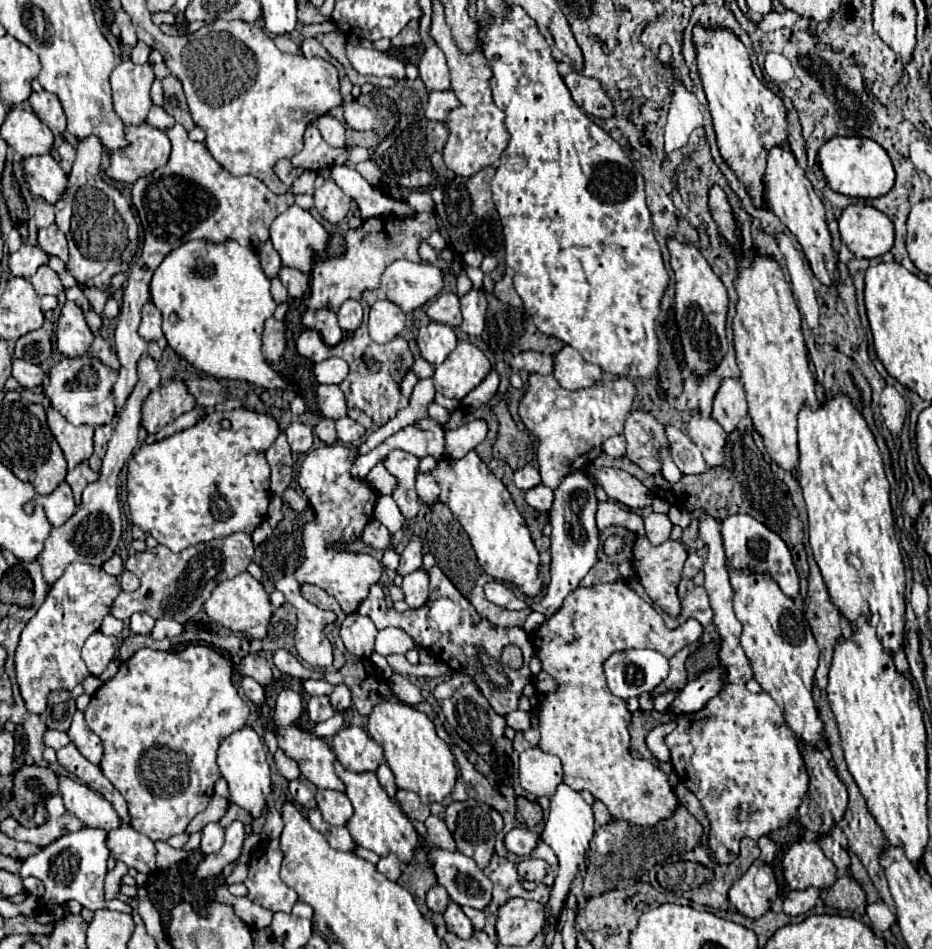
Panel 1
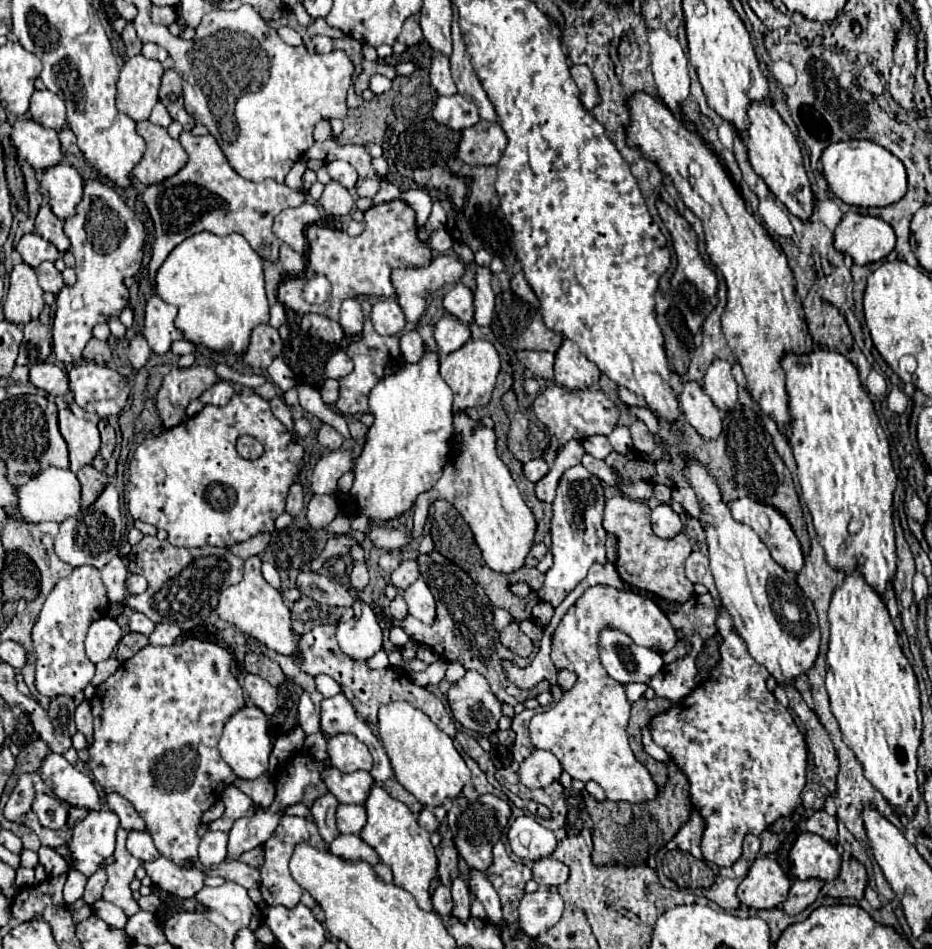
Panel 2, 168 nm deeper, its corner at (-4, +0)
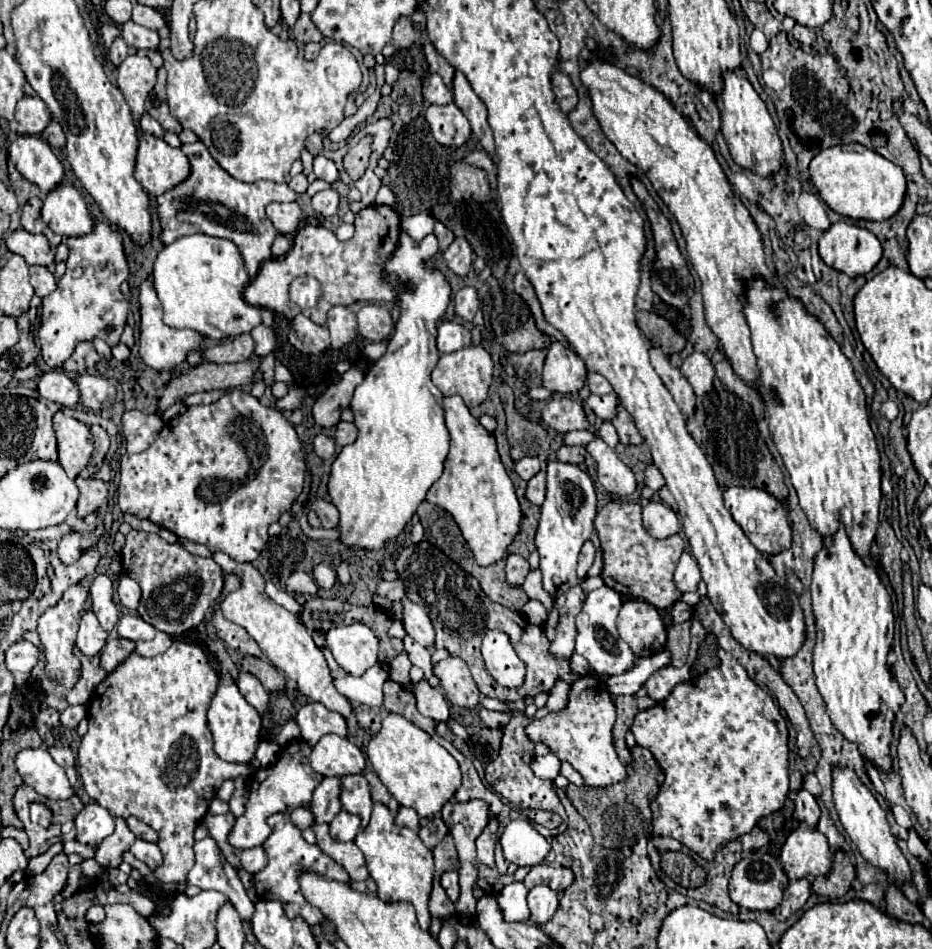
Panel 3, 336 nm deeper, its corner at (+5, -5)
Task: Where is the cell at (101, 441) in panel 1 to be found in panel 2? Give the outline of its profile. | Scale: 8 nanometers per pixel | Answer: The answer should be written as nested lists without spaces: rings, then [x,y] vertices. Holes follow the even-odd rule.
[[[104,419],[98,423],[98,429],[100,429],[100,435],[102,435],[102,449],[100,449],[100,453],[102,453],[104,459],[110,459],[110,455],[112,455],[112,451],[116,447],[116,433],[108,425],[108,421],[104,421]]]

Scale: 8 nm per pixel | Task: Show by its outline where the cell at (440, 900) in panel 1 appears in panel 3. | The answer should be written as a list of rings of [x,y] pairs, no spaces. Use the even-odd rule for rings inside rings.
[[[441,884],[433,886],[431,898],[429,898],[429,912],[431,912],[431,916],[437,916],[437,918],[447,918],[447,916],[455,914],[455,904],[449,902]]]

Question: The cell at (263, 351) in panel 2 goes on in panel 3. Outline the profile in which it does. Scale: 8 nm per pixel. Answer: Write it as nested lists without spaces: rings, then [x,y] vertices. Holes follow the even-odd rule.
[[[241,334],[233,340],[207,348],[203,352],[203,360],[215,362],[215,364],[231,364],[231,362],[245,362],[253,354],[255,354],[255,342],[253,342],[251,334]]]

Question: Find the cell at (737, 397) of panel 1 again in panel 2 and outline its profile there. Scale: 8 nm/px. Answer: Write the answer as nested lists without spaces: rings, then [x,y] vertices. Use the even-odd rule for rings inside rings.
[[[714,359],[704,375],[704,391],[710,395],[714,405],[722,411],[734,409],[738,399],[738,385],[732,377],[730,363],[722,359]]]

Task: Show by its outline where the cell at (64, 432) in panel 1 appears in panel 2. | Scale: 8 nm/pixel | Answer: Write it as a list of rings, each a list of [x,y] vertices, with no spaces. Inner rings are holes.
[[[70,409],[60,411],[60,433],[68,443],[70,469],[78,473],[88,465],[100,449],[100,433],[96,423],[76,417]]]

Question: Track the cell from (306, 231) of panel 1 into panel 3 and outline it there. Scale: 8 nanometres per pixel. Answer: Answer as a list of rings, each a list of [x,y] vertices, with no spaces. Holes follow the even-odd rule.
[[[273,202],[267,206],[267,218],[271,220],[271,224],[279,234],[293,236],[301,220],[301,208],[297,206],[297,202],[291,202],[291,204]]]

